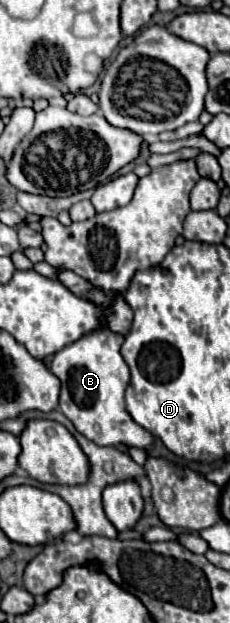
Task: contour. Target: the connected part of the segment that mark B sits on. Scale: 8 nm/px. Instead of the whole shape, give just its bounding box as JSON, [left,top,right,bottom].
[50,327,152,449]

